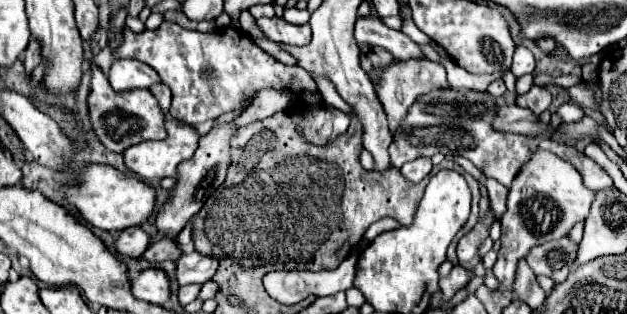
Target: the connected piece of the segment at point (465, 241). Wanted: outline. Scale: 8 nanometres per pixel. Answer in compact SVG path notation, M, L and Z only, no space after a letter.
M485 211L485 215L479 219L477 227L471 229L467 235L463 235L459 239L459 245L457 245L457 257L459 257L459 265L465 267L467 271L473 271L475 265L481 261L479 257L479 247L483 245L483 241L489 237L489 229L491 229L491 223L495 221L495 215L493 211Z

